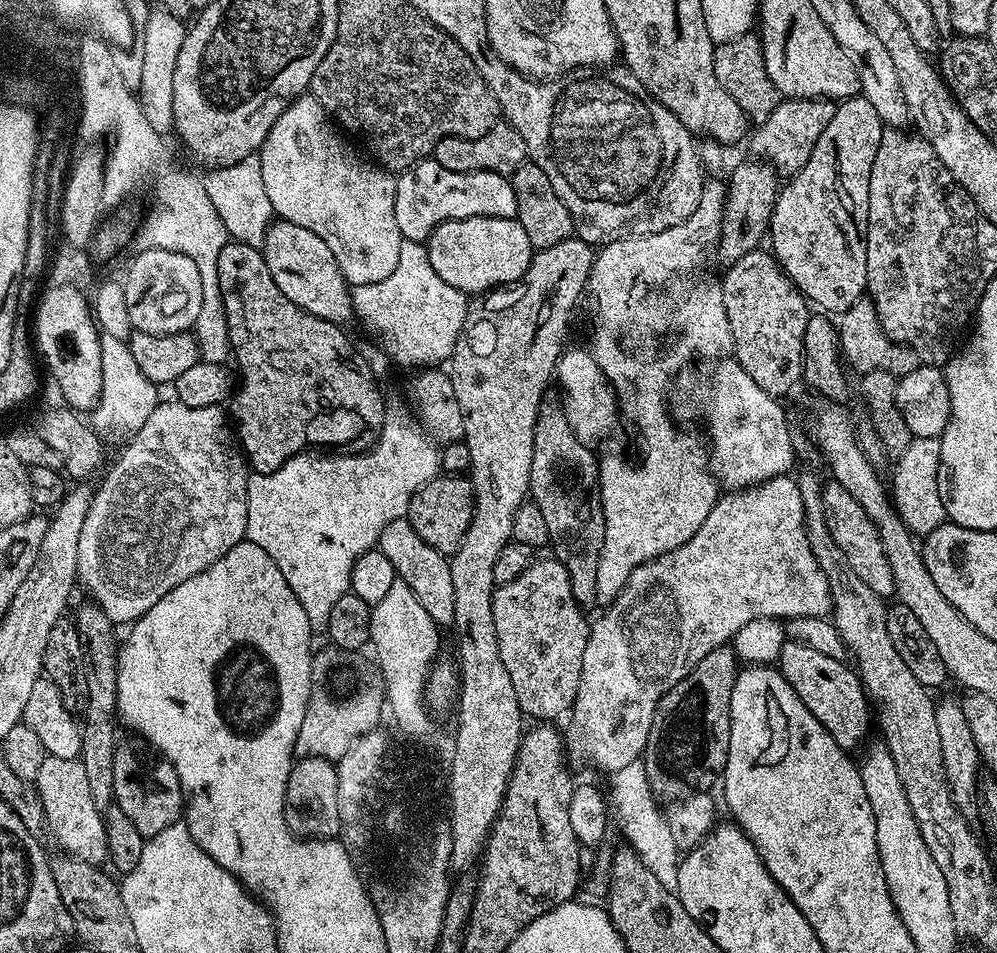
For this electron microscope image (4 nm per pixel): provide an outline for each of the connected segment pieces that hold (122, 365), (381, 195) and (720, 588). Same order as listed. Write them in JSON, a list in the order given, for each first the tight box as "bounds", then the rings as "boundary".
[{"bounds":[91,331,158,441],"boundary":[[[101,331],[99,333],[100,344],[100,390],[98,399],[91,409],[91,427],[95,429],[101,437],[109,441],[127,441],[150,418],[150,414],[155,410],[158,397],[157,385],[151,384],[146,377],[141,375],[128,350],[128,345],[123,340],[114,338],[113,335]]]},{"bounds":[258,94,402,285],"boundary":[[[305,94],[298,97],[278,118],[278,122],[274,122],[260,147],[258,155],[262,166],[262,186],[266,186],[266,198],[270,198],[270,206],[279,219],[294,222],[294,226],[304,226],[306,230],[318,234],[326,246],[330,246],[340,273],[349,285],[382,282],[382,278],[394,274],[394,266],[398,266],[402,239],[398,218],[394,214],[396,182],[375,163],[367,159],[359,160],[344,145],[343,139],[345,137],[337,131],[324,107],[313,96]]]},{"bounds":[576,474,824,773],"boundary":[[[785,474],[770,477],[760,483],[751,486],[737,487],[735,490],[728,490],[717,500],[716,505],[706,514],[706,522],[698,526],[698,534],[690,538],[682,546],[670,550],[661,556],[655,556],[653,560],[647,560],[642,566],[638,566],[630,574],[626,586],[616,595],[616,599],[603,609],[604,613],[590,624],[586,650],[582,654],[582,670],[580,671],[580,685],[576,695],[576,704],[584,715],[584,728],[588,731],[588,744],[592,747],[592,756],[598,763],[608,768],[609,773],[622,770],[622,766],[630,766],[630,762],[641,759],[644,754],[644,747],[650,738],[650,726],[654,722],[654,714],[658,710],[658,702],[669,690],[682,678],[692,673],[694,655],[712,652],[721,648],[723,644],[729,643],[740,628],[746,626],[752,619],[764,617],[785,618],[784,616],[806,616],[816,618],[816,608],[824,608],[824,596],[816,592],[816,584],[808,584],[808,580],[816,580],[816,572],[812,572],[812,564],[800,556],[800,544],[808,541],[803,526],[804,503],[800,497],[800,487],[791,475]]]}]

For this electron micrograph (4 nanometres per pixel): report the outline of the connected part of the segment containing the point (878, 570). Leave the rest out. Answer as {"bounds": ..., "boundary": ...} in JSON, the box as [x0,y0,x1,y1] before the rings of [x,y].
{"bounds":[822,482,895,597],"boundary":[[[835,482],[825,483],[822,495],[824,497],[824,520],[827,521],[828,529],[836,543],[836,552],[847,560],[849,568],[856,571],[858,578],[862,578],[866,586],[870,586],[875,596],[895,597],[894,571],[891,569],[886,546],[883,545],[883,539],[880,537],[880,531],[875,522],[842,485]]]}

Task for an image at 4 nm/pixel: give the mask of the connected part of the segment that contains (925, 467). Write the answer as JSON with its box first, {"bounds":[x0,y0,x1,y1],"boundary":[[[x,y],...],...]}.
{"bounds":[890,436,946,538],"boundary":[[[930,436],[915,437],[910,442],[910,446],[906,446],[906,450],[895,461],[895,464],[896,474],[892,478],[893,488],[892,486],[890,488],[891,493],[896,494],[895,507],[913,537],[927,538],[939,531],[946,522],[942,492],[938,486],[939,439]]]}

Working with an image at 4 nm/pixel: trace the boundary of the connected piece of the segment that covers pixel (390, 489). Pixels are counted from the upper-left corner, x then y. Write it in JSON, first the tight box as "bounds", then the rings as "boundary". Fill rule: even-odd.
{"bounds":[244,407,441,634],"boundary":[[[393,407],[387,413],[387,420],[384,421],[384,427],[387,431],[384,432],[383,443],[380,443],[373,455],[363,456],[363,459],[355,459],[351,454],[301,454],[291,456],[278,470],[249,475],[248,486],[244,489],[246,496],[246,530],[244,535],[251,544],[262,546],[262,550],[266,550],[266,554],[270,554],[270,558],[274,558],[278,570],[282,570],[282,578],[286,578],[286,582],[290,586],[290,590],[294,590],[298,602],[302,602],[302,610],[306,610],[306,618],[310,622],[313,633],[320,634],[327,629],[330,610],[334,606],[334,602],[338,602],[338,598],[342,598],[350,591],[352,587],[352,566],[357,558],[362,553],[369,552],[370,549],[379,545],[382,530],[386,530],[386,526],[390,522],[407,517],[408,507],[414,498],[414,494],[422,485],[429,484],[431,480],[436,479],[441,471],[441,449],[429,440],[426,434],[420,433],[417,421],[411,415],[408,414],[408,416],[402,409],[394,409]]]}

